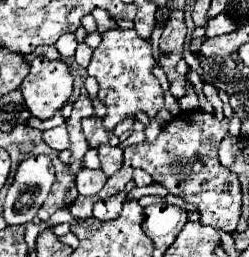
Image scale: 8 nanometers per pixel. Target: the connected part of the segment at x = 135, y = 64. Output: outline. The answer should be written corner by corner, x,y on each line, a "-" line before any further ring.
108,30
102,34
100,46
94,50
92,60
88,64
88,74
92,74
98,84
98,100
106,106
106,116
102,118
102,126
110,132
116,124
124,122
126,118
136,118
136,112
142,110
150,118
164,108
162,88
158,78
152,74
156,60
152,56
152,44
142,40
136,30

